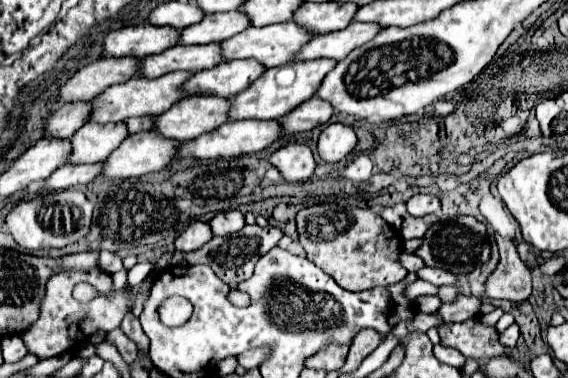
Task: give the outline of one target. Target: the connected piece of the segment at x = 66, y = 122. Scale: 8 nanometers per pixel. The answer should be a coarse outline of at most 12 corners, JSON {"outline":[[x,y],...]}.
{"outline":[[92,101],[62,105],[46,119],[46,137],[72,137],[88,123]]}

